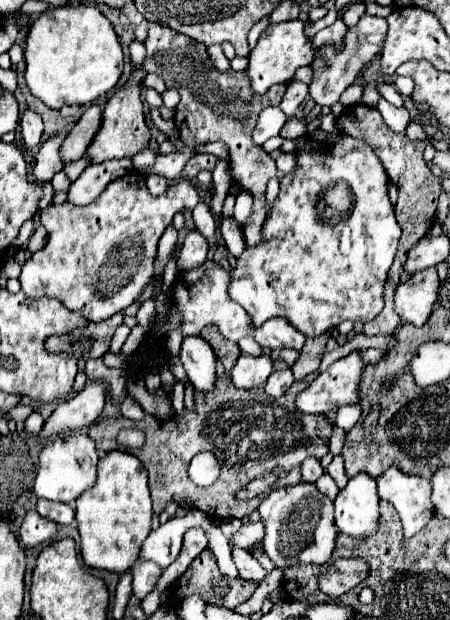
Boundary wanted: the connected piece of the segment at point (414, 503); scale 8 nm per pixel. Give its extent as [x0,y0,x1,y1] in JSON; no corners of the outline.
[378,467,434,535]

